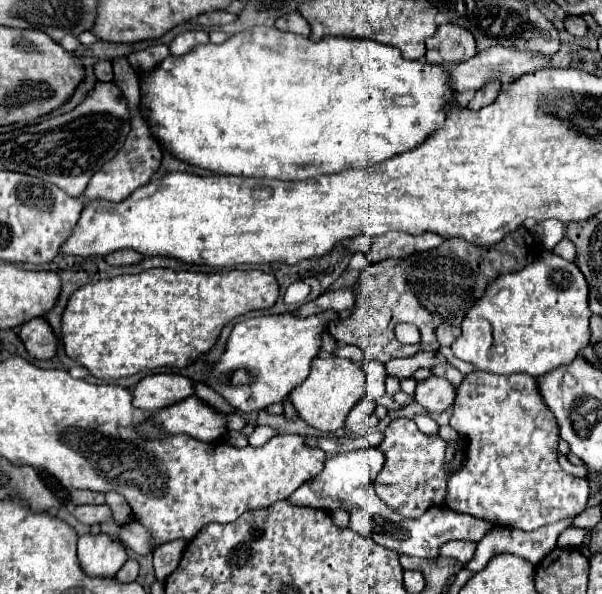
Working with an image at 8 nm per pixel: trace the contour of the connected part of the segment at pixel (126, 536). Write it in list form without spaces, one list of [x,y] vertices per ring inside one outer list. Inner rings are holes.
[[[131,521],[131,523],[127,523],[127,525],[123,525],[123,527],[119,527],[121,531],[119,531],[119,539],[131,549],[131,551],[135,551],[135,553],[139,553],[139,555],[149,555],[149,553],[153,553],[153,543],[149,543],[149,539],[151,539],[151,535],[149,535],[149,531],[145,531],[145,527],[141,527],[137,521]]]

